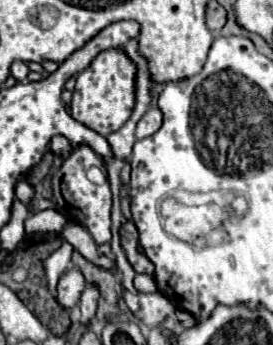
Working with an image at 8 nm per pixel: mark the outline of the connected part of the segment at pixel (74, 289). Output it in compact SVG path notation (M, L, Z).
M77 267L69 269L57 285L57 301L63 309L73 309L79 303L79 297L85 289L85 277L81 275L81 271Z

